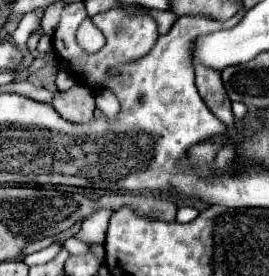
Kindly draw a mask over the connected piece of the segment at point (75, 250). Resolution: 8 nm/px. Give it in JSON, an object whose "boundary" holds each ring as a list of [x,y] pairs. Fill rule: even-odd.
{"boundary":[[[71,237],[64,242],[64,246],[71,255],[81,255],[86,253],[88,245],[79,241],[78,239]]]}

